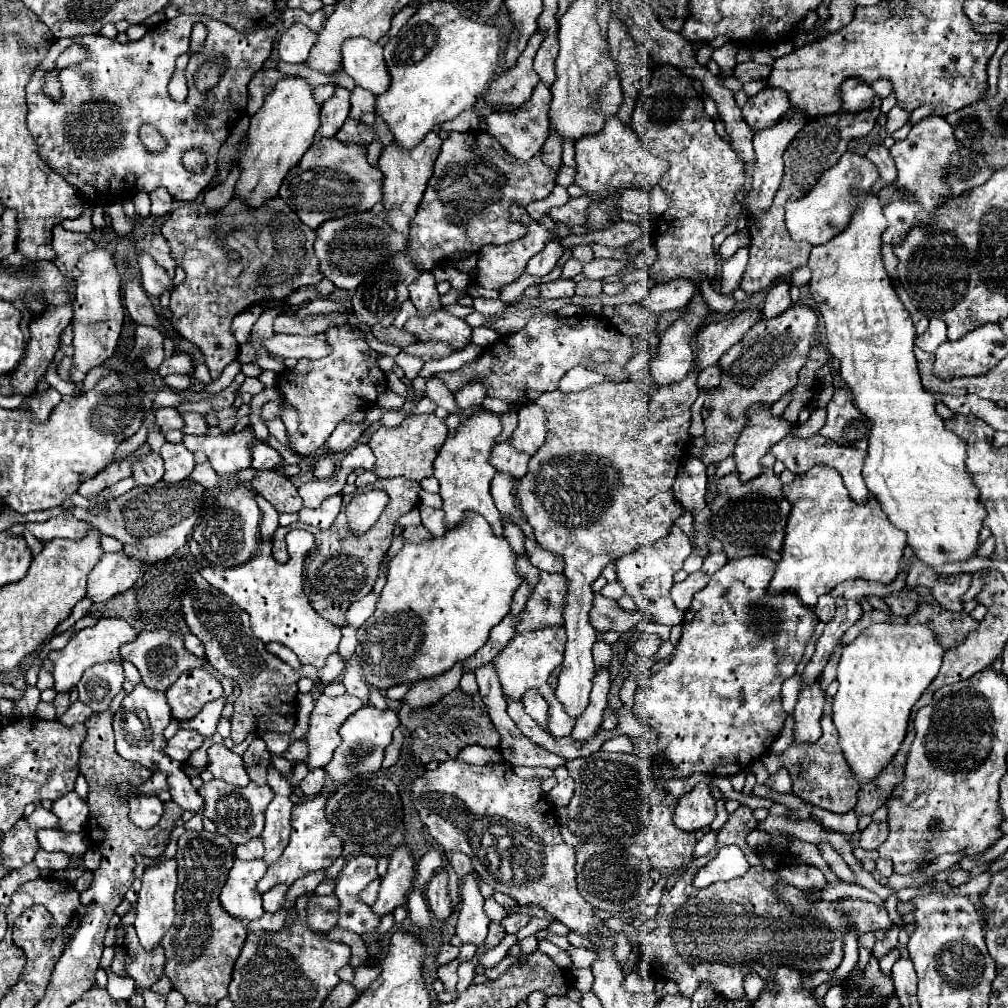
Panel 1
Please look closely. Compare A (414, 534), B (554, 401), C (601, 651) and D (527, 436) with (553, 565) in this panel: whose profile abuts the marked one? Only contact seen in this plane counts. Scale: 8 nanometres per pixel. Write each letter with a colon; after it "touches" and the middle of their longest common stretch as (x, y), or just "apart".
A: apart
B: touches (550, 552)
C: apart
D: apart

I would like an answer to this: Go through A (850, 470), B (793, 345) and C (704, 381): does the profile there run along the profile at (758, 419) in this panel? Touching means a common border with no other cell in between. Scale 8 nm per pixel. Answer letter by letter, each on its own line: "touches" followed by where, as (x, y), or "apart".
A: touches (778, 441)
B: touches (744, 426)
C: apart

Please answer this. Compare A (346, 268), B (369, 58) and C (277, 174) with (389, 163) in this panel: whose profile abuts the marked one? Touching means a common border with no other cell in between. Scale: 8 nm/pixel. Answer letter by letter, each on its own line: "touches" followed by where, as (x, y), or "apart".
A: touches (392, 227)
B: apart
C: apart

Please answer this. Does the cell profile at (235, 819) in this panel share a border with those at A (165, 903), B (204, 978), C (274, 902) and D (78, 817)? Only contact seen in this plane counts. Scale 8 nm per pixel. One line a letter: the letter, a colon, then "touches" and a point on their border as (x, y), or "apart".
A: apart
B: touches (226, 838)
C: apart
D: apart

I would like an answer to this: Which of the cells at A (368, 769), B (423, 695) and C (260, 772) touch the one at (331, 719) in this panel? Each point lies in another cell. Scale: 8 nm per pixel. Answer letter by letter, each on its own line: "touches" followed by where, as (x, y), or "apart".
A: touches (339, 735)
B: apart
C: apart

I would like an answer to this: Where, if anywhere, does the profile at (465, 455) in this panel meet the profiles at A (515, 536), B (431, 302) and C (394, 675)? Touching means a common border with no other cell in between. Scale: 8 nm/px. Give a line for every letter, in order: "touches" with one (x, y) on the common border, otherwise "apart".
A: touches (503, 527)
B: apart
C: touches (486, 522)

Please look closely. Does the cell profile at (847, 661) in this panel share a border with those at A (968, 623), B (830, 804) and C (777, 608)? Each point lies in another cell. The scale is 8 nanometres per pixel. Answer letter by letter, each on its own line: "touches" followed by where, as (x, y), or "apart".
A: touches (930, 630)
B: touches (842, 750)
C: apart

